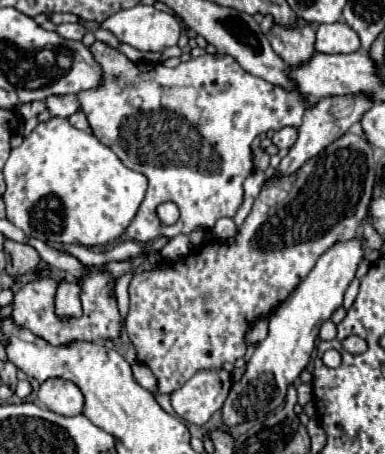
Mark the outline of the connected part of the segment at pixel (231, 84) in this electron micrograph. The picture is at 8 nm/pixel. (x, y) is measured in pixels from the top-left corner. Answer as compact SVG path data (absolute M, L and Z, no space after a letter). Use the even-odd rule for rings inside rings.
M94 42L90 52L102 70L100 84L90 90L78 92L80 110L86 114L92 134L108 146L126 168L136 170L148 178L146 196L126 228L126 234L138 242L152 242L158 236L174 238L178 234L190 234L198 226L212 228L218 218L232 218L242 202L242 182L254 170L252 166L252 140L268 132L270 128L300 126L304 114L304 96L296 90L270 84L250 72L246 72L232 56L204 54L188 62L180 62L176 68L162 64L134 64L120 50ZM160 202L174 202L180 210L180 220L174 226L162 226L156 216Z

